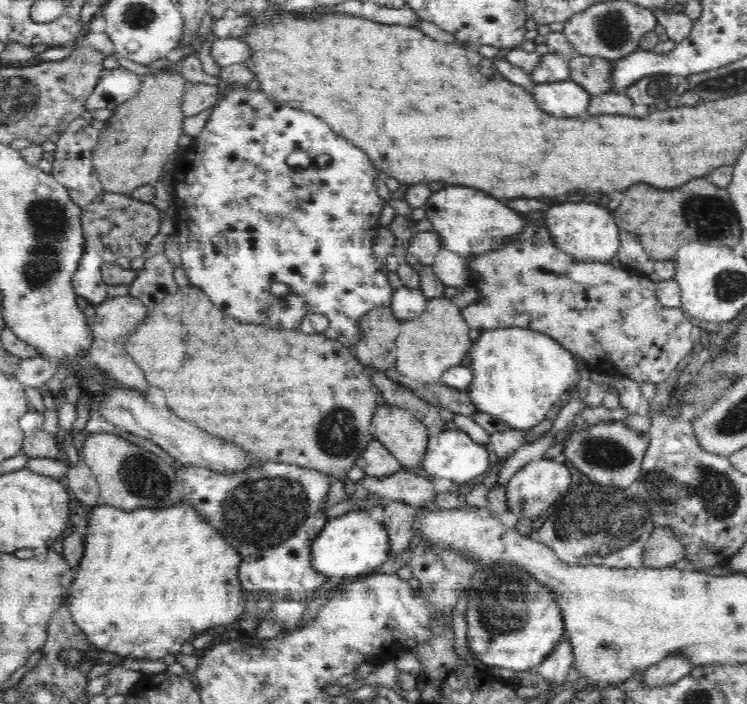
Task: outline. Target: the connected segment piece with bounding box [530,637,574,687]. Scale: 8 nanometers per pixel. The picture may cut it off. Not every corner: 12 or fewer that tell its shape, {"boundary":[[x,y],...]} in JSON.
{"boundary":[[566,637],[530,672],[556,687],[574,663]]}

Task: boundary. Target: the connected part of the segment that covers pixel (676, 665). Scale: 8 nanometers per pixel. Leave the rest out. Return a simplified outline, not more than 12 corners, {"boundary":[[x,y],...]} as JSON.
{"boundary":[[670,655],[644,670],[644,685],[674,684],[690,674],[690,660]]}

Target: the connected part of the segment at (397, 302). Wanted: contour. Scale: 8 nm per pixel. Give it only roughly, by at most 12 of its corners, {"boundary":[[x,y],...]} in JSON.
{"boundary":[[420,288],[394,291],[390,307],[398,321],[421,316],[429,298]]}

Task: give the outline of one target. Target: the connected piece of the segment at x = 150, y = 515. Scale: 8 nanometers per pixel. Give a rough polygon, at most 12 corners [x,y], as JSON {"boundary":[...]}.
{"boundary":[[180,502],[98,504],[71,619],[123,658],[244,614],[242,555]]}

